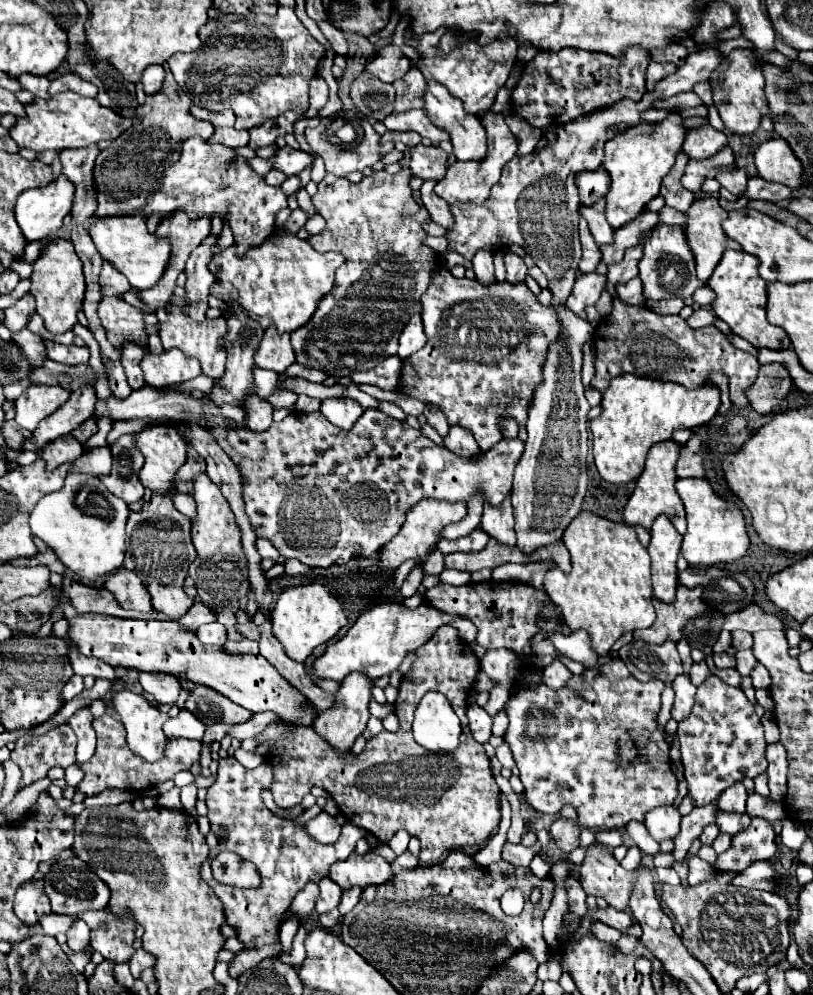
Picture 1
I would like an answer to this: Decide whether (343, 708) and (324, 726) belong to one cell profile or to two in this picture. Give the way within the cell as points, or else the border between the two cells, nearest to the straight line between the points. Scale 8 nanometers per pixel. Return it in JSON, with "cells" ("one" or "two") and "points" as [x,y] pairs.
{"cells":"one","points":[[321,723]]}

